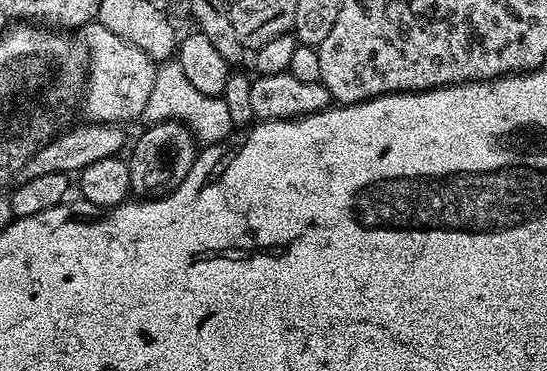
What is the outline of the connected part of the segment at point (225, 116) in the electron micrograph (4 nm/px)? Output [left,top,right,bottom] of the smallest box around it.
[142,60,234,144]

